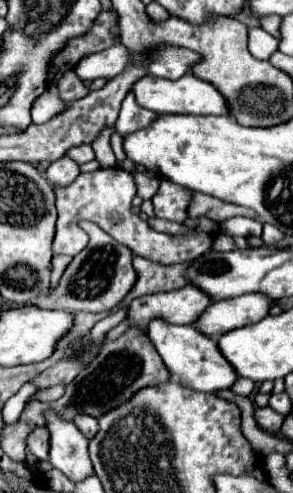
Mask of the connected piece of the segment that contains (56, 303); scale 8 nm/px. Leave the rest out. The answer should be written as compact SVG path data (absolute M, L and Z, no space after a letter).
M82 223L82 229L88 233L90 243L86 245L86 249L74 255L74 259L62 273L60 283L52 287L48 293L38 297L38 301L34 303L38 309L64 309L70 313L112 311L132 289L134 285L132 253L122 245L114 245L112 237L102 233L102 229L98 229L98 225L94 223Z

